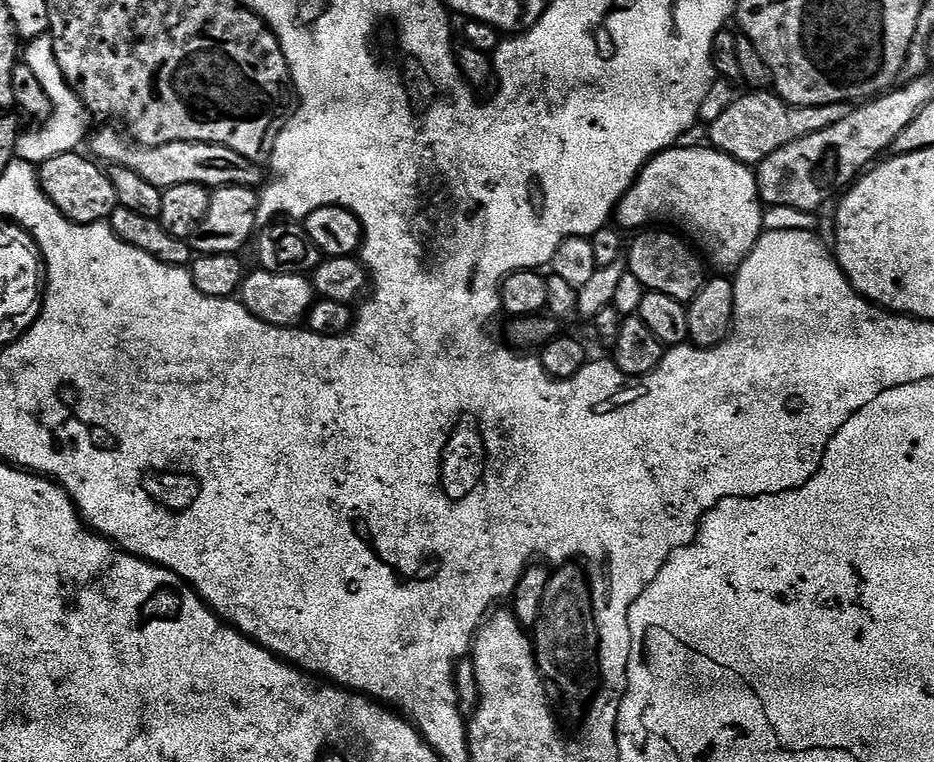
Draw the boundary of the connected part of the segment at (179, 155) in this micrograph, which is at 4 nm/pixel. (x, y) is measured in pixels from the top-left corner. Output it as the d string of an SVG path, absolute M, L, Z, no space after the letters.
M100 128L96 133L94 132L90 136L93 152L91 155L97 161L108 166L114 164L126 166L134 170L134 174L142 174L142 178L146 178L150 186L158 186L161 190L183 184L201 184L203 188L209 190L225 188L231 184L256 188L261 183L261 165L250 158L242 158L242 154L226 147L225 144L170 142L162 146L145 148L129 139L123 131L120 133L112 128Z

